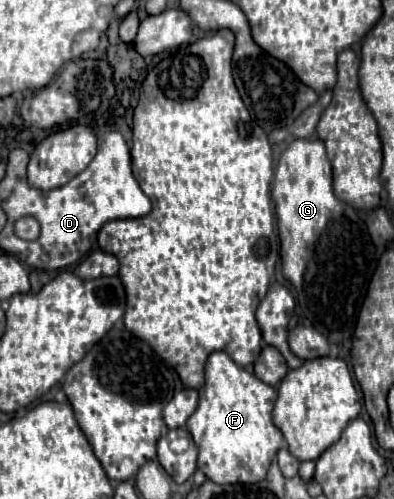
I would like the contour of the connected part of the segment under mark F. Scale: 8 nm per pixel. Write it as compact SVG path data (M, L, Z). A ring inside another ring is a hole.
M223 351L209 355L205 363L205 379L199 405L187 419L187 431L199 447L197 467L215 483L263 481L283 443L281 431L271 421L277 391L233 363L233 359Z

